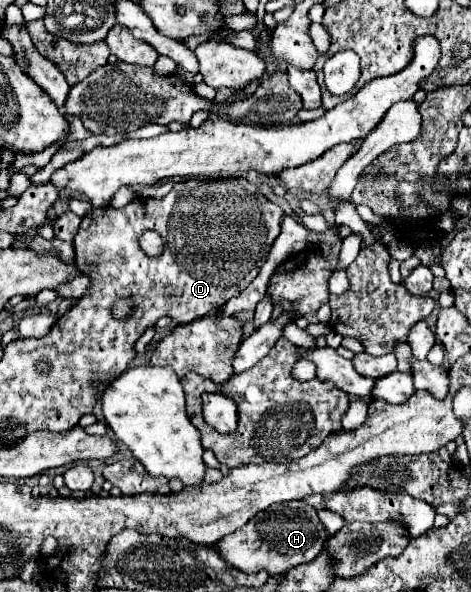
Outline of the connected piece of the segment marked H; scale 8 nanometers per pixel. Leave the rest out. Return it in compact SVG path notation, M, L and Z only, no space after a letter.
M293 500L293 502L275 504L259 512L241 530L227 534L219 542L215 542L213 548L217 548L219 556L225 558L227 564L231 564L241 572L257 574L259 570L265 570L269 576L275 576L303 562L311 562L321 552L323 540L327 536L329 534L325 532L325 528L317 518L317 510L301 500Z

